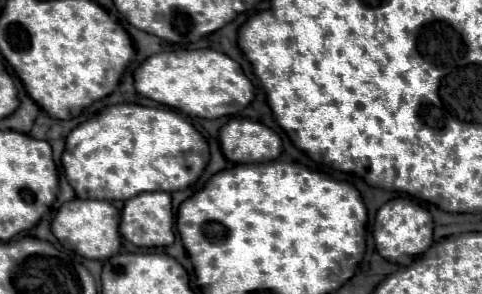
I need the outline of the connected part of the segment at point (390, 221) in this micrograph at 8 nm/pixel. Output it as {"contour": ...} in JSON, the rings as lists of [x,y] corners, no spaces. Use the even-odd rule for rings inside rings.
{"contour":[[[399,196],[399,198],[389,200],[377,212],[373,238],[375,238],[375,248],[383,258],[387,258],[389,262],[407,264],[409,260],[423,254],[431,246],[431,242],[433,242],[433,218],[423,206],[409,202],[405,196]]]}

